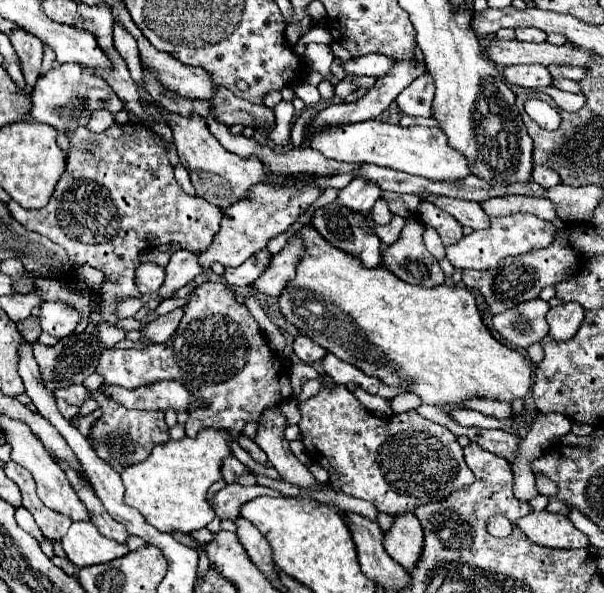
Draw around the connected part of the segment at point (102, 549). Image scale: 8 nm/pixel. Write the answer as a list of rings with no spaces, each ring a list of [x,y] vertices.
[[[91,521],[73,523],[67,531],[67,535],[61,539],[61,543],[63,543],[67,557],[77,567],[107,563],[111,559],[119,559],[119,557],[127,555],[127,551],[129,551],[129,547],[125,543],[117,543],[117,541],[101,535]]]

